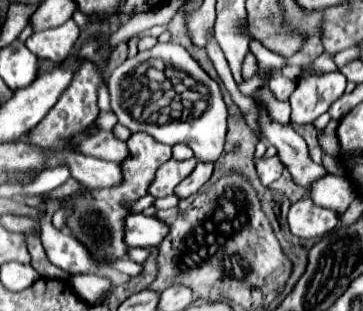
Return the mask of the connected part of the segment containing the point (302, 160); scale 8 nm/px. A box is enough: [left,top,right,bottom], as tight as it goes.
[260,119,326,191]

